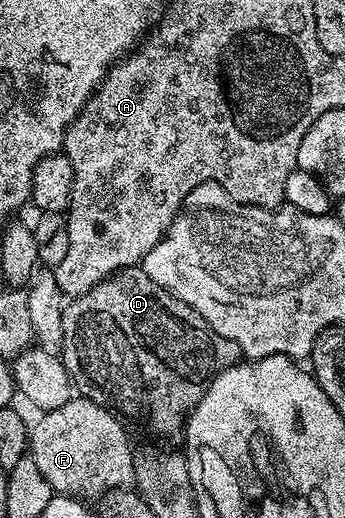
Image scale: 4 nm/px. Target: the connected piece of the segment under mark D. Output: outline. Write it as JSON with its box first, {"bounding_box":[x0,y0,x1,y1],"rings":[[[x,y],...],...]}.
{"bounding_box":[59,266,243,436],"rings":[[[140,266],[116,271],[115,274],[107,277],[99,285],[92,287],[87,293],[70,298],[64,304],[62,327],[62,347],[59,356],[72,380],[72,386],[82,396],[90,399],[96,405],[105,407],[122,420],[134,419],[135,422],[142,423],[153,435],[180,436],[190,413],[195,409],[195,405],[199,405],[203,393],[209,387],[209,382],[219,373],[223,373],[228,367],[233,367],[242,362],[243,359],[239,345],[235,345],[235,341],[227,341],[227,337],[215,333],[215,329],[211,329],[211,325],[207,325],[207,321],[203,321],[203,317],[199,317],[199,313],[195,313],[195,309],[188,307],[187,304],[181,299],[177,299],[167,289],[155,285],[155,281],[151,281],[151,277],[147,277],[147,273],[142,271]]]}

